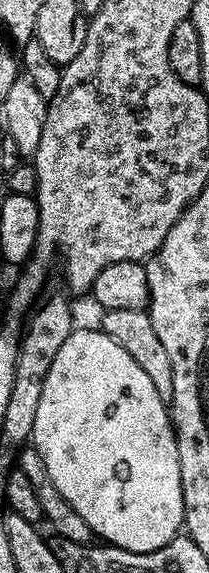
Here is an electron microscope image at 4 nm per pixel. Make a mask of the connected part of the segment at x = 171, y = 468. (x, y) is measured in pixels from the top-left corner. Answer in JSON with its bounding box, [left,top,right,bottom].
[31,329,185,553]

